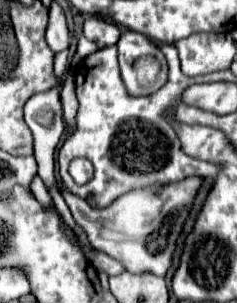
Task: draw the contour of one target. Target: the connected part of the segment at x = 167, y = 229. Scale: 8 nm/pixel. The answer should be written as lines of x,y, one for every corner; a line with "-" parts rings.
186,178
180,184
136,190
118,198
114,204
110,204
104,210
96,210
88,206
82,198
64,190
66,186
60,186
60,194
64,196
74,220
88,234
88,240
94,250
120,260
126,266
126,270
132,274
150,272
150,274
164,276
172,262
176,238
190,212
200,182
202,182
200,178

